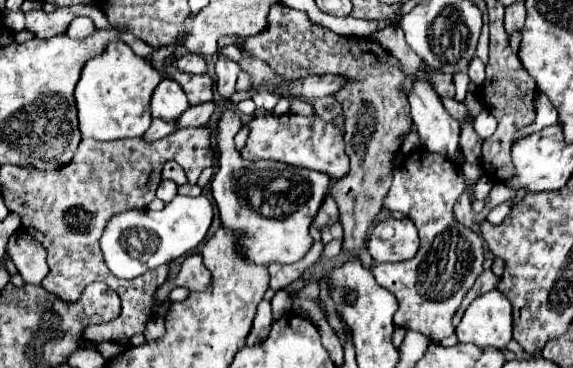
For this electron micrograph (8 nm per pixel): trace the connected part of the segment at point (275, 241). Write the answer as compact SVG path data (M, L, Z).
M234 108L224 110L224 114L218 120L218 170L214 174L212 184L212 196L220 210L222 226L232 230L236 236L236 248L238 254L250 262L250 264L294 264L298 262L308 248L312 246L312 238L308 234L308 226L318 212L318 206L322 204L322 198L328 194L330 178L322 172L296 168L290 164L274 162L274 160L256 160L248 162L244 160L236 148L234 148L234 136L242 128L242 122Z

